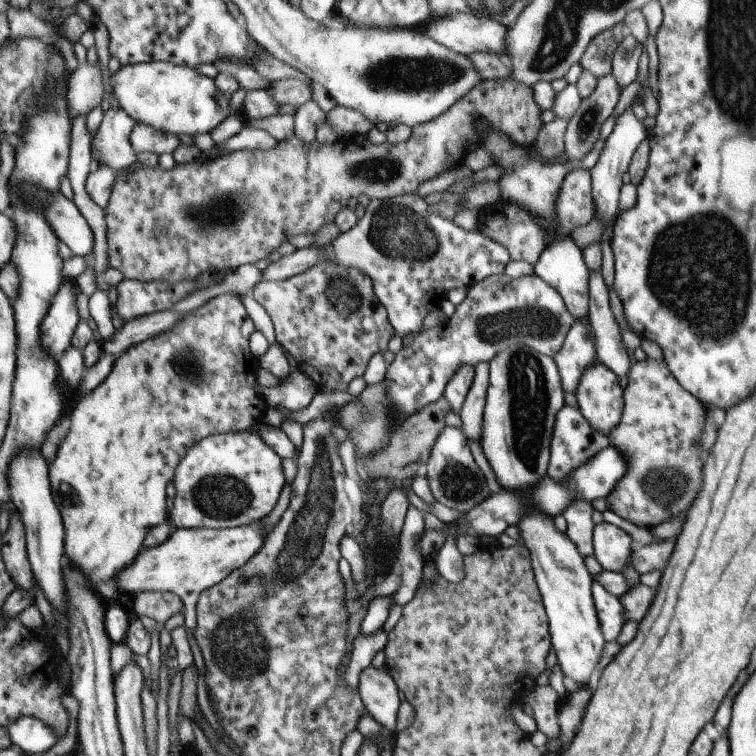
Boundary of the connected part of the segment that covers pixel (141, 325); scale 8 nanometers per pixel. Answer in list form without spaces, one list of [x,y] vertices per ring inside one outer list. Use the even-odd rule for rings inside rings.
[[[168,310],[127,320],[121,330],[116,329],[108,340],[102,340],[101,349],[104,354],[118,358],[121,353],[135,344],[166,332],[178,323],[183,316],[184,314]]]

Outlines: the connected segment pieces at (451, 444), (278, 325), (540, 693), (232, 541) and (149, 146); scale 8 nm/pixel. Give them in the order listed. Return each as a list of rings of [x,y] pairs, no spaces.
[[[449,425],[441,430],[433,446],[431,457],[427,462],[426,478],[435,501],[458,512],[467,513],[492,494],[484,473],[472,457],[467,436],[461,429]]]
[[[324,261],[320,264],[314,265],[306,272],[294,275],[293,277],[281,280],[281,281],[260,281],[251,291],[250,294],[259,302],[270,315],[275,328],[276,342],[280,343],[285,352],[290,358],[297,364],[298,370],[302,371],[305,375],[308,375],[310,380],[322,391],[346,391],[348,383],[354,376],[363,376],[366,370],[368,361],[371,356],[376,353],[384,353],[388,348],[388,342],[395,334],[392,323],[388,320],[387,312],[384,306],[380,304],[378,297],[373,289],[372,280],[366,276],[363,272],[360,272],[355,268],[346,268],[342,265],[337,265],[332,261]]]
[[[537,685],[522,699],[522,702],[532,707],[533,719],[537,724],[537,729],[547,736],[548,741],[560,734],[558,702],[561,702],[561,699],[551,685]]]
[[[262,521],[234,527],[229,529],[191,529],[191,528],[174,528],[173,533],[164,541],[155,547],[144,548],[137,554],[136,560],[124,568],[124,572],[116,574],[116,592],[136,595],[138,592],[144,591],[162,591],[173,592],[177,594],[185,604],[185,622],[184,626],[195,635],[197,625],[197,599],[204,589],[209,589],[215,584],[222,582],[232,571],[244,566],[250,558],[255,555],[255,552],[260,550],[262,543],[265,541],[267,534],[264,534]]]
[[[142,123],[134,125],[129,140],[136,154],[139,152],[152,152],[158,155],[173,154],[176,147],[181,144],[177,135]]]

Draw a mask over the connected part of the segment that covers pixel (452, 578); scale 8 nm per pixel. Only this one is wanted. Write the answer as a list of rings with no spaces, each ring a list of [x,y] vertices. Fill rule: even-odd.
[[[455,521],[450,523],[448,538],[437,552],[434,560],[437,571],[448,582],[459,583],[465,579],[465,562],[464,555],[456,547],[457,530]]]

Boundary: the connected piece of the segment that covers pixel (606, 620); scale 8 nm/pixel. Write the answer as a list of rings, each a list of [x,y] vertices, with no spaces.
[[[596,581],[591,584],[591,593],[603,637],[606,642],[616,640],[625,622],[622,603]]]

